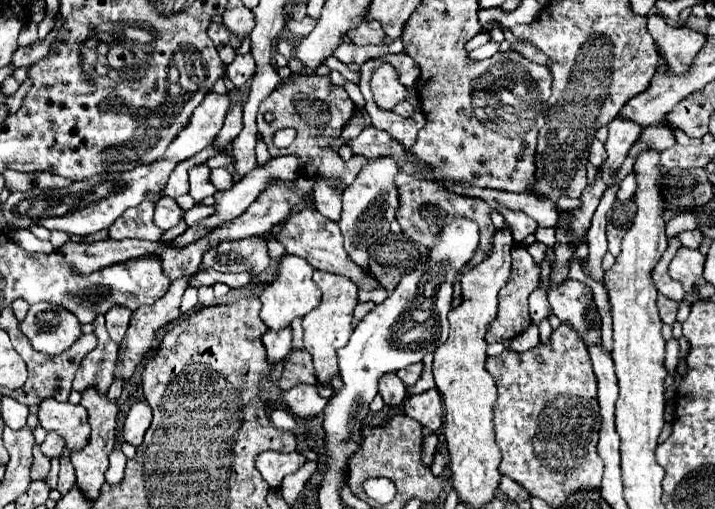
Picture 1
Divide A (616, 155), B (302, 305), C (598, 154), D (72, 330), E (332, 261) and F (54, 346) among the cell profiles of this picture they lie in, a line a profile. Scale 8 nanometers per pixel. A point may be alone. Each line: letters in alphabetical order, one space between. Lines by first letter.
A
B
C
D F
E

